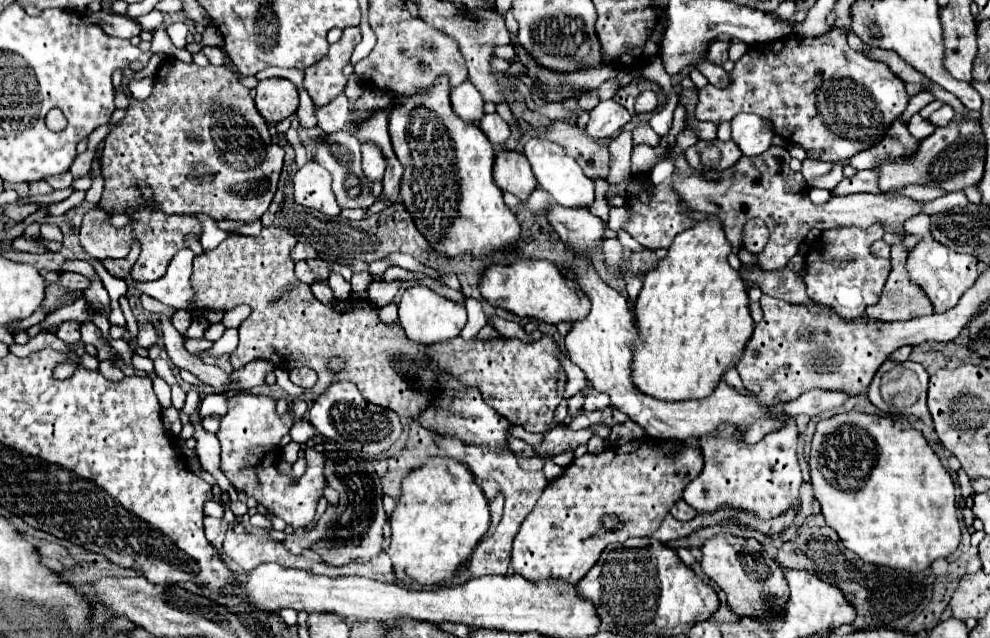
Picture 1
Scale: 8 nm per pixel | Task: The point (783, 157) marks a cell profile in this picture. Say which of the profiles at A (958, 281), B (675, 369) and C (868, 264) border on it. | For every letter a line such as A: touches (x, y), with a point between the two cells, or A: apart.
A: touches (909, 219)
B: touches (722, 227)
C: touches (859, 227)

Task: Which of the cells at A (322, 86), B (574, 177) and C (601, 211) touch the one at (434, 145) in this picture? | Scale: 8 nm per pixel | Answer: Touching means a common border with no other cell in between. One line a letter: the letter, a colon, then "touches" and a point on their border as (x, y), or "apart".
A: apart
B: apart
C: apart

